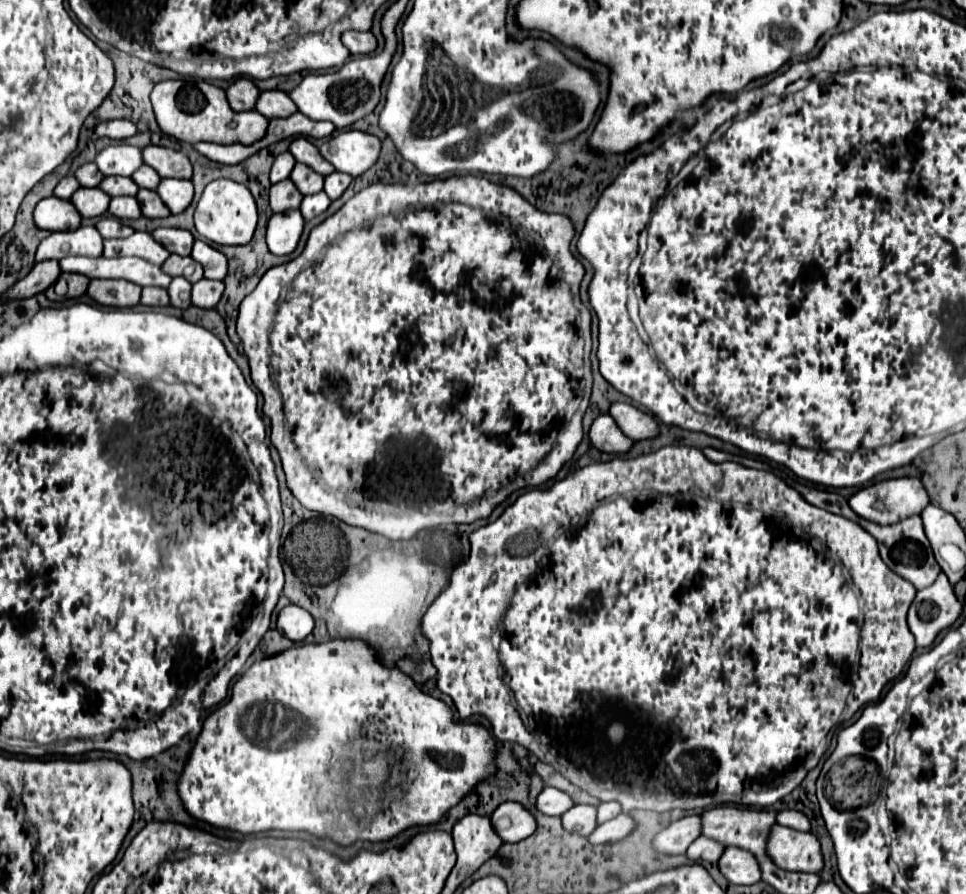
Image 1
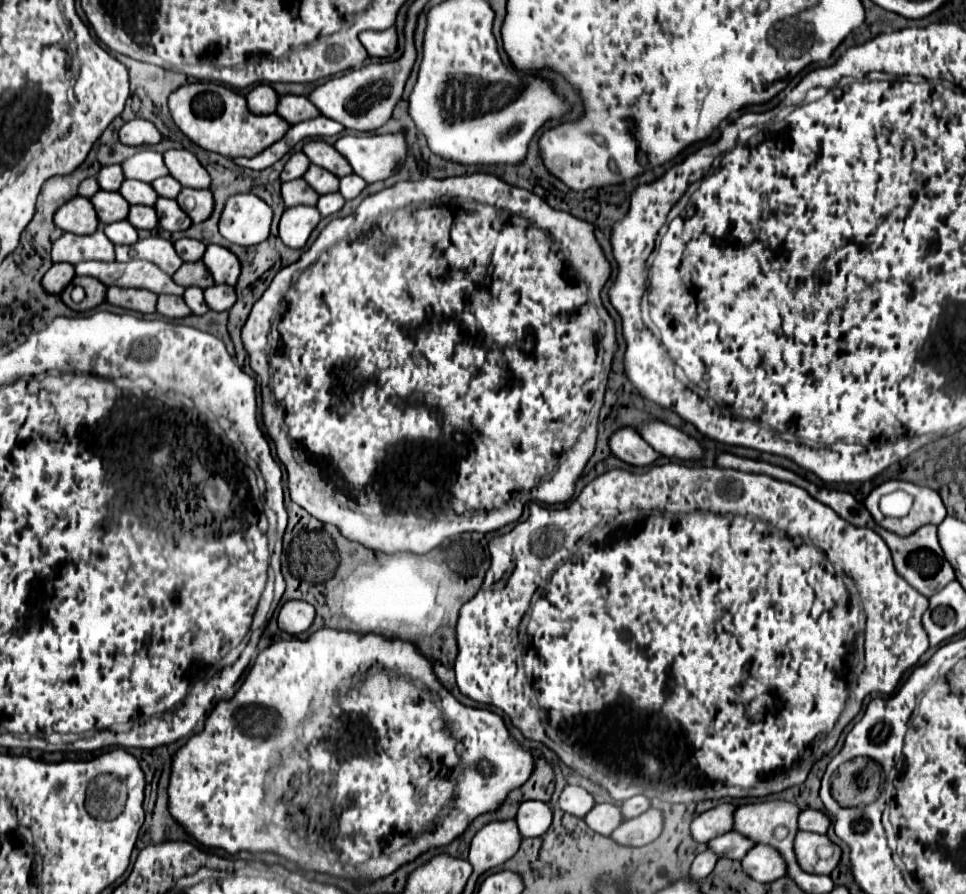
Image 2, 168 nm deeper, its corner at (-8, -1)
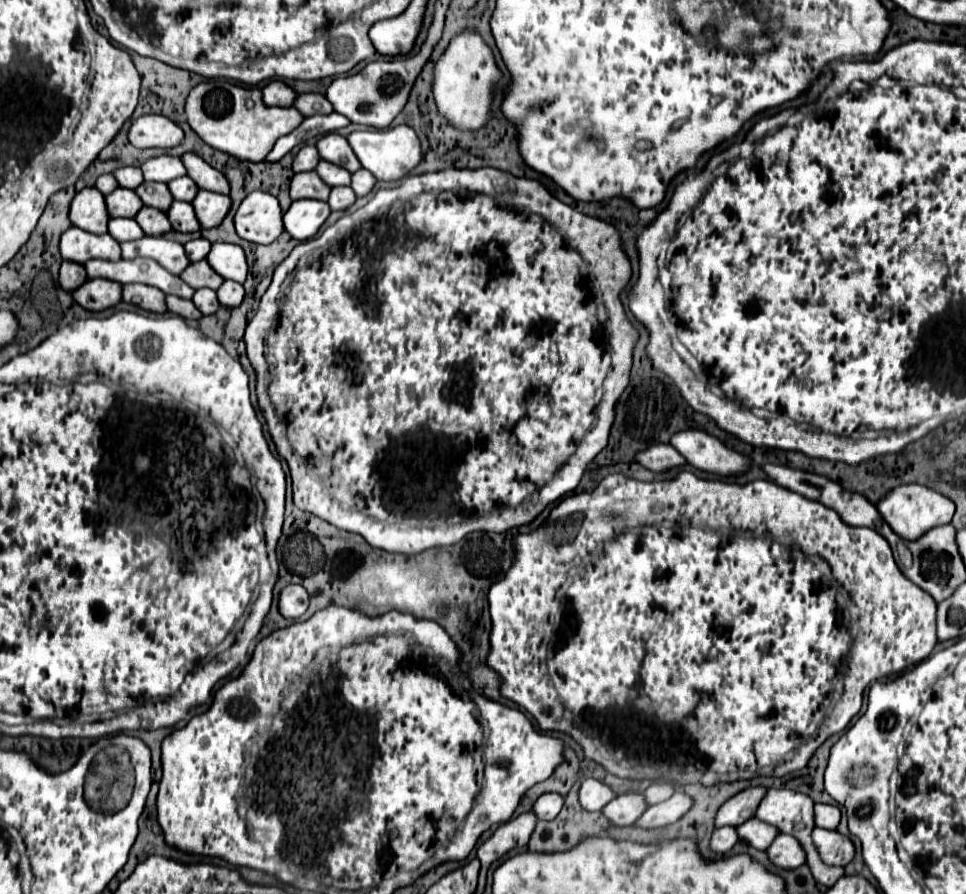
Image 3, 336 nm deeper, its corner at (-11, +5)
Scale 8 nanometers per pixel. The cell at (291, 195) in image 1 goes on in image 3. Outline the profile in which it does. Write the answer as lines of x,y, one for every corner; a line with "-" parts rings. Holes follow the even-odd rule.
312,170
312,172
302,172
292,178
290,184
290,198
292,200
302,200
302,198
314,198
314,200
328,200
330,196
330,186

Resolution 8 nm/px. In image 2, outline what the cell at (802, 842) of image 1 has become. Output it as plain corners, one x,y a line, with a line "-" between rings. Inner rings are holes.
797,832
793,848
801,870
809,874
831,874
841,858
841,848
823,834

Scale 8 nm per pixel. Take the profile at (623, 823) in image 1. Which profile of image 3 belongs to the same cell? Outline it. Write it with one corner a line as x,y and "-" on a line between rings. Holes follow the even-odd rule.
676,792
672,798
656,804
656,806
650,806
634,826
664,828
664,826
680,820
692,808
692,804
694,804
694,800
688,794

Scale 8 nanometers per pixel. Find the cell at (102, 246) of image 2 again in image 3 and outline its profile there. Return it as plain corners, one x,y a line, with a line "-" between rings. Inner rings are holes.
72,226
62,234
60,252
64,260
84,264
92,258
120,260
120,244
110,234
92,234

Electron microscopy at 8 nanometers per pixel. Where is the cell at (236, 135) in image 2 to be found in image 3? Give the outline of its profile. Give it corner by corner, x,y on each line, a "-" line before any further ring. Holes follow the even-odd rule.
208,80
208,82
202,82
200,86
194,86
188,100
186,100
186,116
188,116
188,124
190,128
212,148
220,150
220,152
226,152
234,158
240,158
240,160
250,160
250,162
262,162
268,152
272,150
272,146
276,144
276,140
284,134
290,134
296,126
300,126
300,122
304,120
304,116
294,108
294,106
304,114
304,116
314,116
314,114
330,114
334,112
332,104
328,102
326,96
322,94
296,94
290,86
286,86
284,82
276,80
276,82
270,82
264,86
264,90
260,88
242,88
242,86
236,86
232,82
226,82
226,80
-
262,92
264,92
264,100
262,100
-
298,96
298,98
296,98
-
246,100
252,100
254,106
248,106
-
296,100
296,102
294,102
-
266,104
268,106
266,106
-
274,106
290,106
290,108
274,108

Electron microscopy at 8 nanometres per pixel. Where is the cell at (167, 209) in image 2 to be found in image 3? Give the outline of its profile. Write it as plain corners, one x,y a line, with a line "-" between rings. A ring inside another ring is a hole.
176,200
166,214
172,222
172,228
178,232
198,232
202,228
196,214
194,214
194,208
188,202

